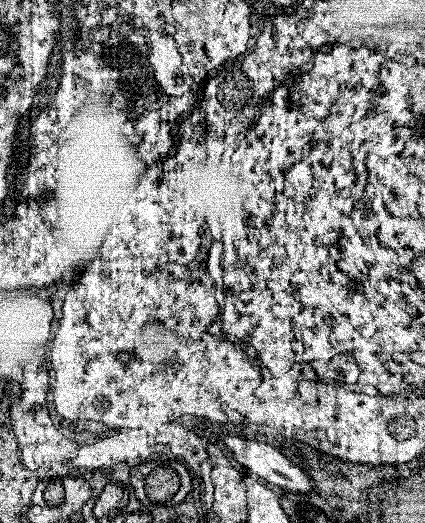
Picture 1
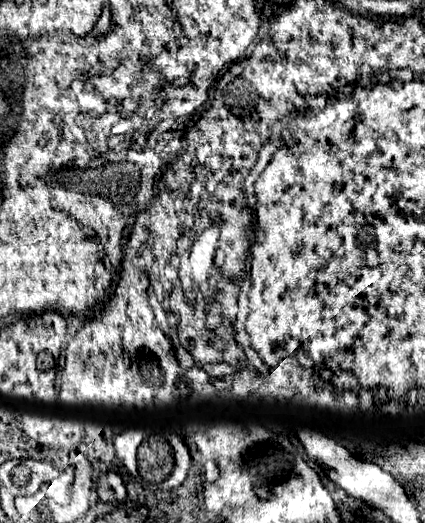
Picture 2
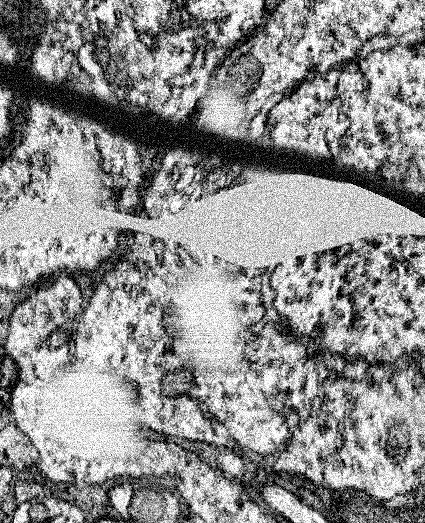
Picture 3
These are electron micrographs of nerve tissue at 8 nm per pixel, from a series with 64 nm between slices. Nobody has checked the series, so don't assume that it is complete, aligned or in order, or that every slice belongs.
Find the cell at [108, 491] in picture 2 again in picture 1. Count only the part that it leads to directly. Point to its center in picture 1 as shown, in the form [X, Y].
[113, 497]

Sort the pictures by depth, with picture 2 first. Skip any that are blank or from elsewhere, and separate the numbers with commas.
2, 3, 1

